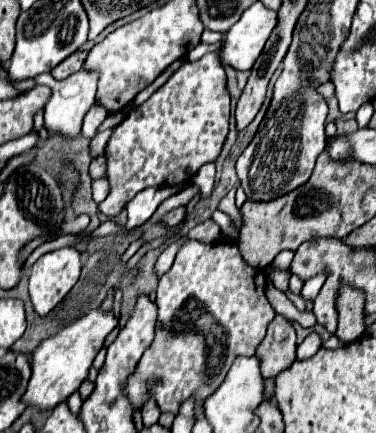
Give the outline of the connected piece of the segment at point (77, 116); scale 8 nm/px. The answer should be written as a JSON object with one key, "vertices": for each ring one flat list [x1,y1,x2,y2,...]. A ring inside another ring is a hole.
{"vertices":[[79,70,65,80,55,80,51,74,43,74,43,76,35,76,35,82,45,84,53,90,53,94,51,94,51,98,45,106,45,126,47,126,47,130,57,130,57,134,67,138,67,140,73,140,75,136,79,136,81,122,83,122,85,114,89,112,89,108,95,104,97,74]]}

